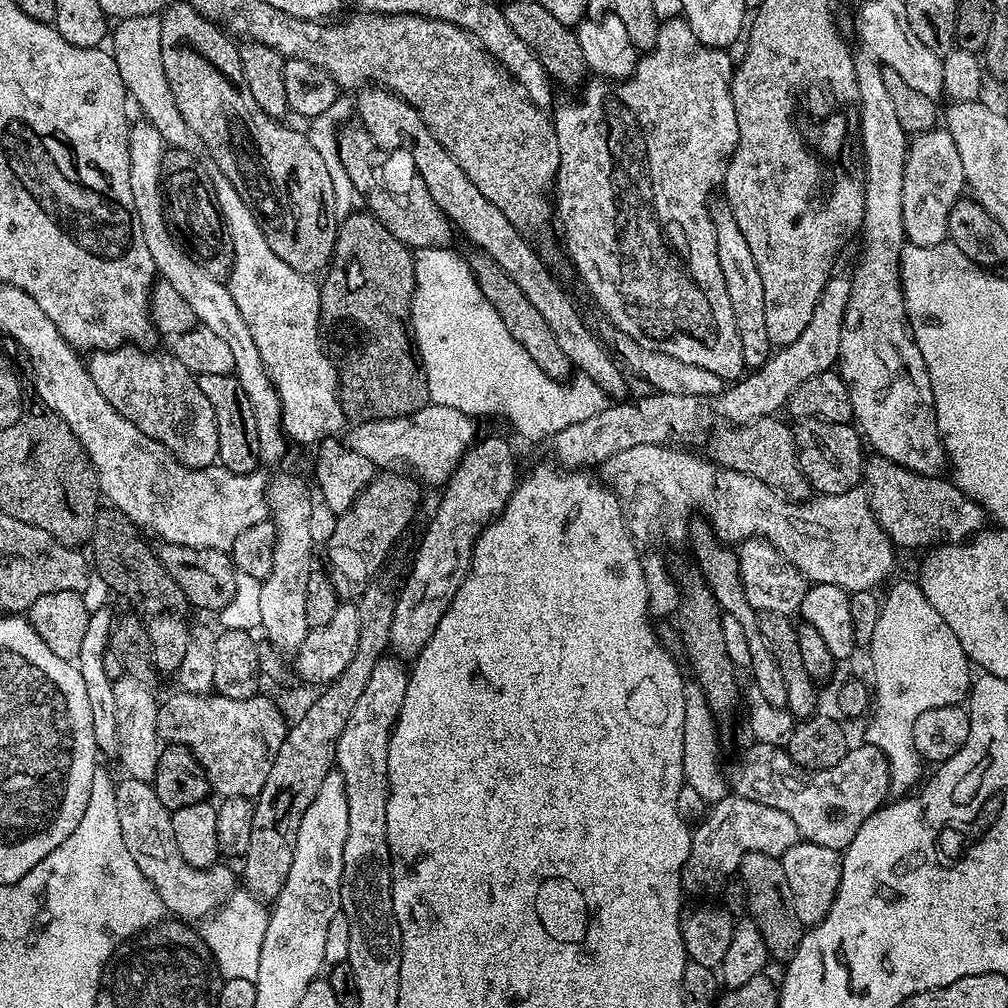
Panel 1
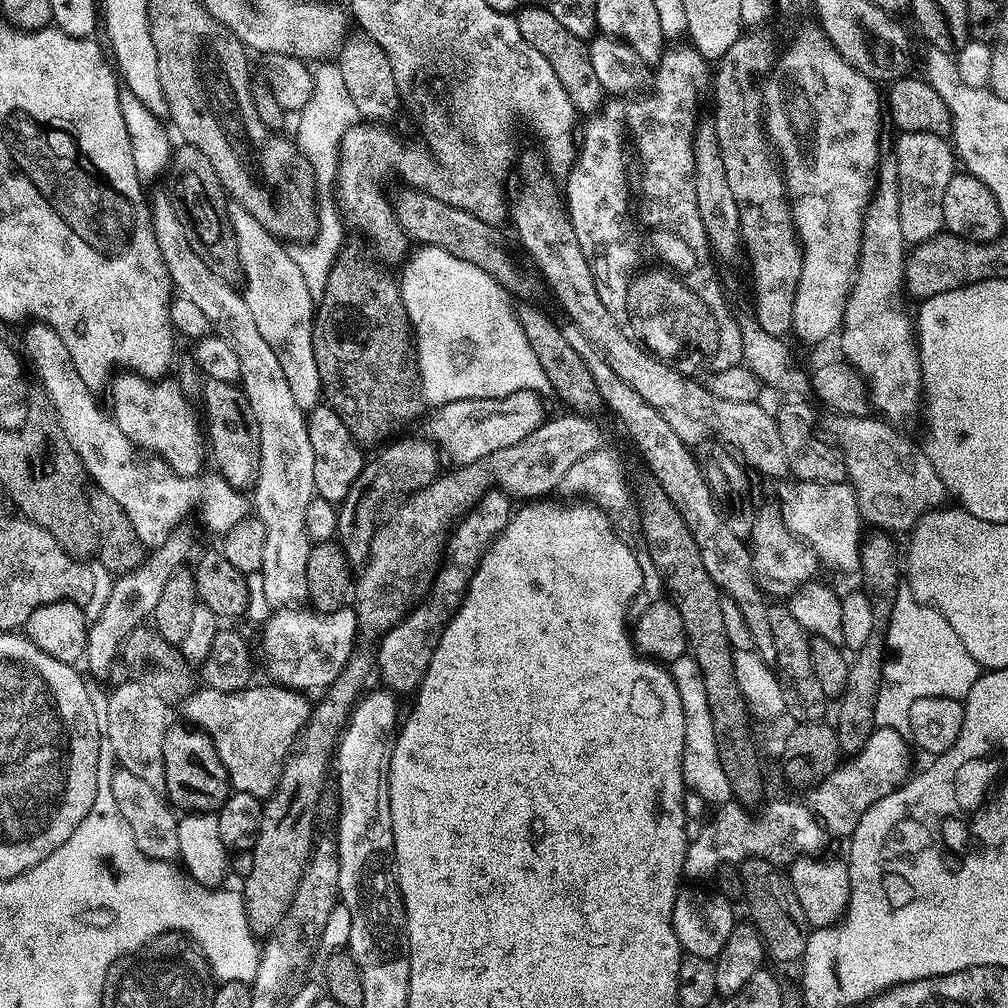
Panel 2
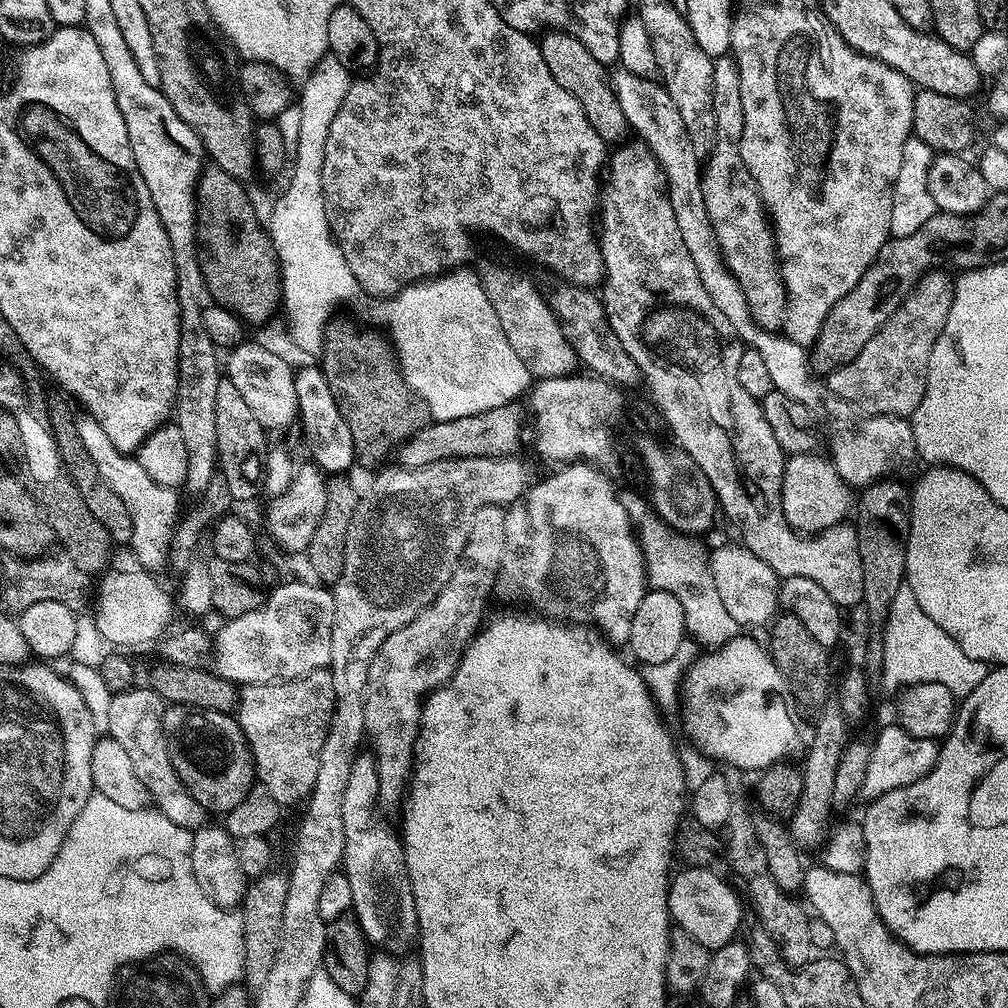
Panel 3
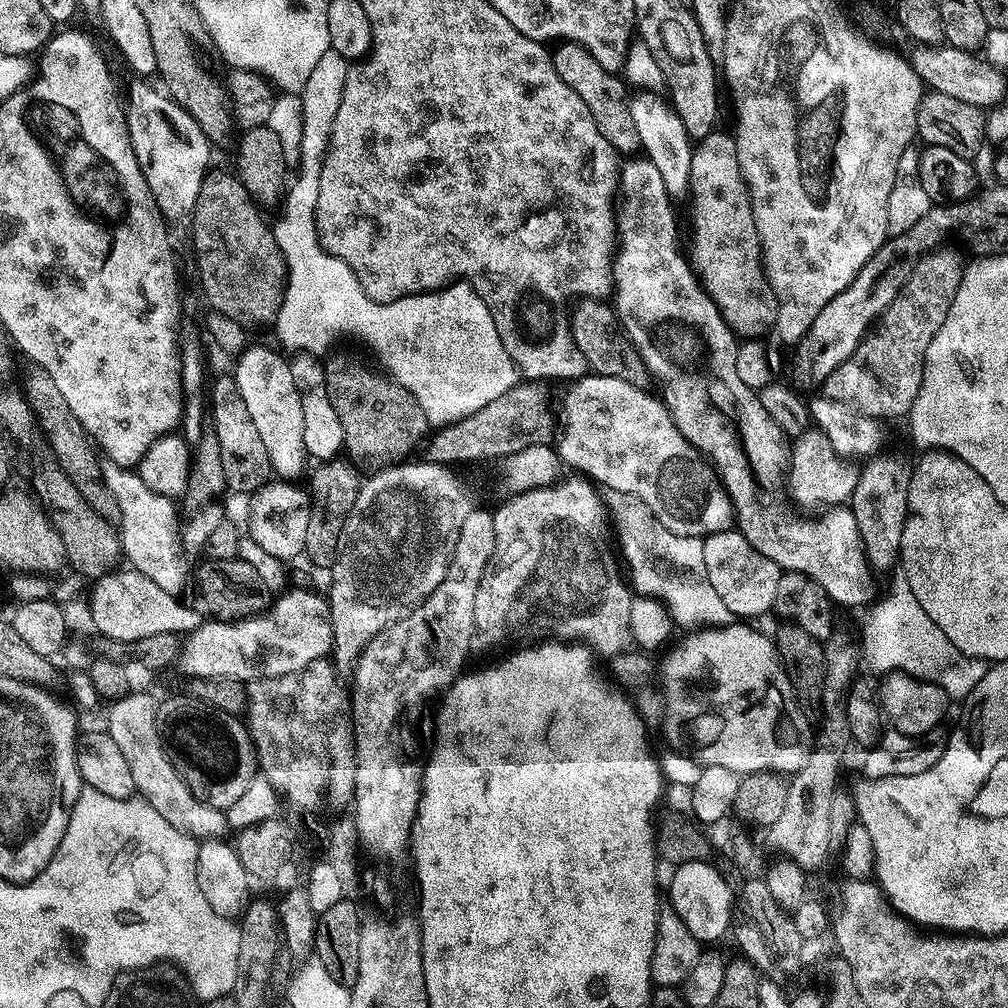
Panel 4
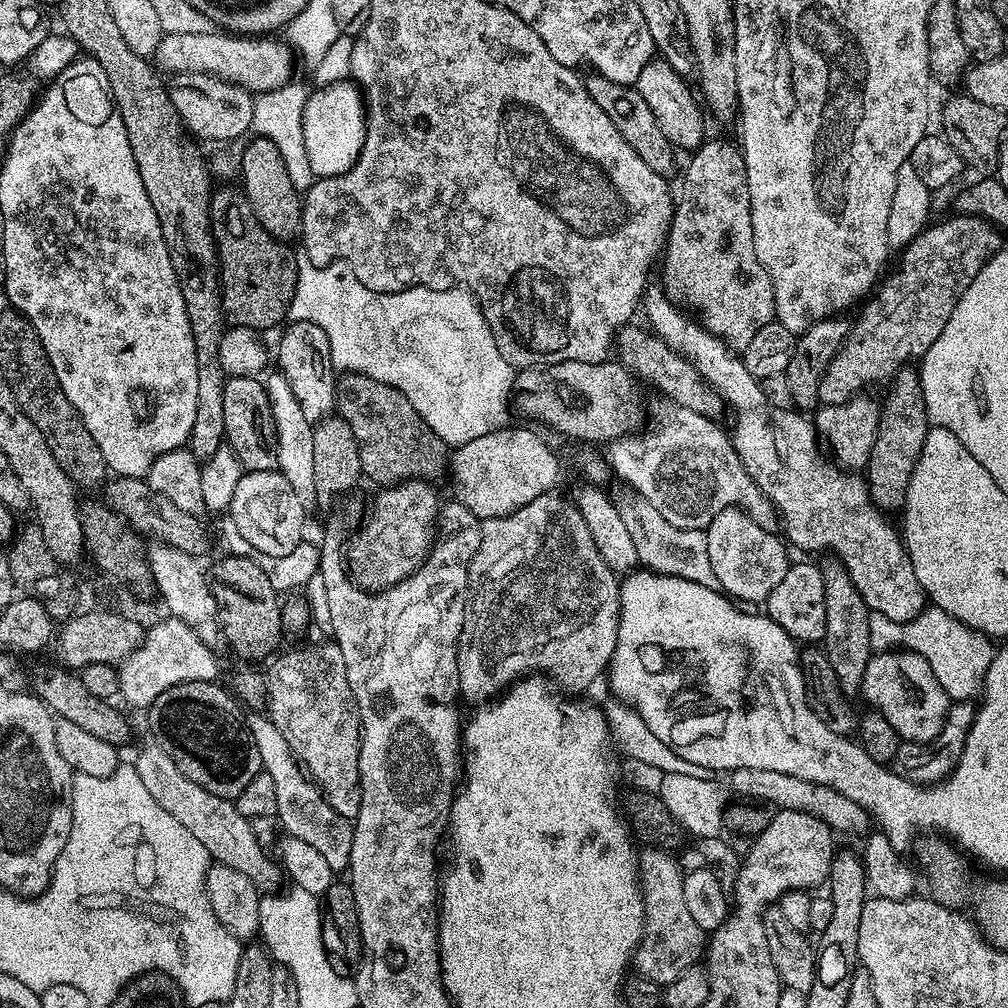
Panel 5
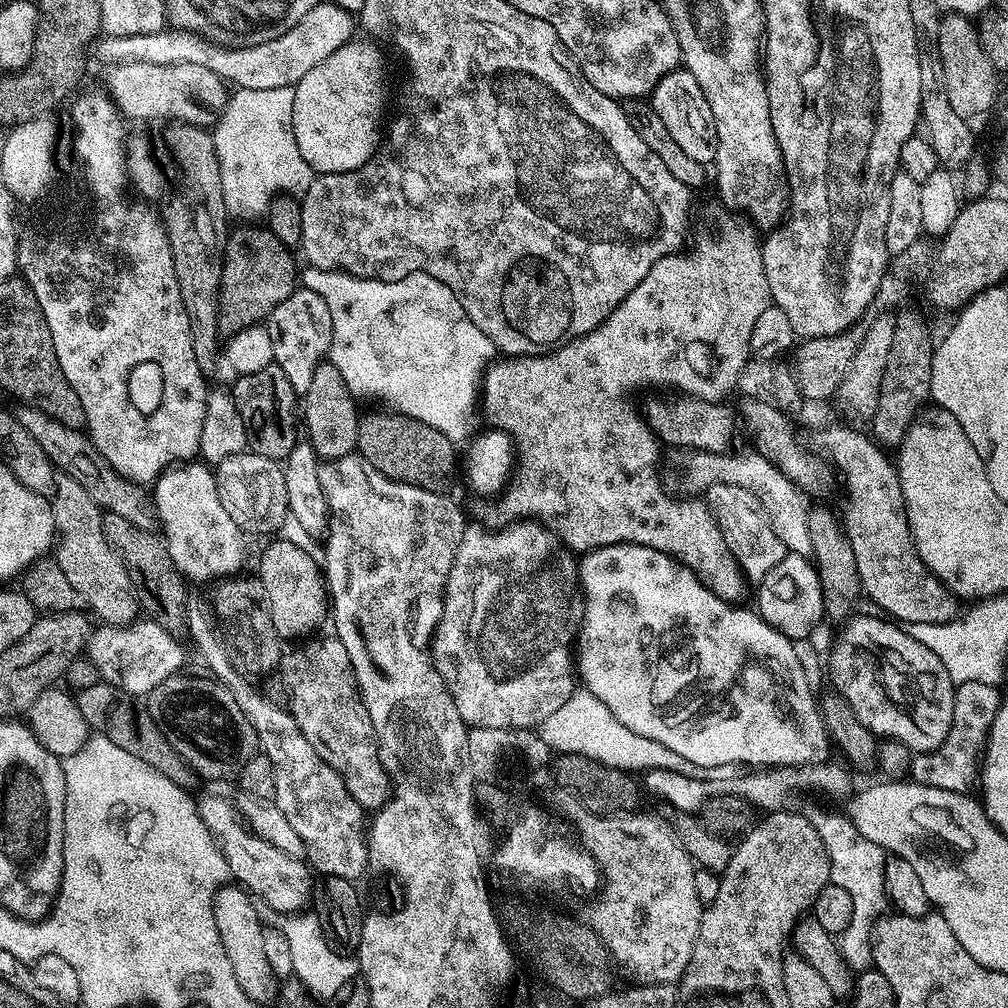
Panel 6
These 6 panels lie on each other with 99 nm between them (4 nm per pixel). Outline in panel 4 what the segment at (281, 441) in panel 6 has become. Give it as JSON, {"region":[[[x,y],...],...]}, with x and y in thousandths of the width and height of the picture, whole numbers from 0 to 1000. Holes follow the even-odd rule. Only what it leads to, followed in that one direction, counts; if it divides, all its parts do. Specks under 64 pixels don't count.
{"region":[[[233,372],[218,373],[208,381],[208,425],[216,435],[223,467],[223,478],[227,485],[249,490],[271,475],[268,450],[264,450],[264,438],[256,431],[248,415],[248,407],[234,386]]]}

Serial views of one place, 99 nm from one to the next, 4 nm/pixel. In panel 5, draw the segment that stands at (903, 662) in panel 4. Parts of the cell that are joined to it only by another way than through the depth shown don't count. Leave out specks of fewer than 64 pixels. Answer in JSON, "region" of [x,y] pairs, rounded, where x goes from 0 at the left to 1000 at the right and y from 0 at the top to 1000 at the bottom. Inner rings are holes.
{"region":[[[928,601],[918,602],[906,615],[884,615],[875,609],[862,610],[863,633],[869,645],[885,645],[892,641],[902,647],[909,647],[919,655],[927,673],[938,685],[941,695],[964,694],[975,684],[976,674],[982,665],[986,650],[986,639],[965,623],[959,623],[950,613],[938,609],[938,605]]]}

